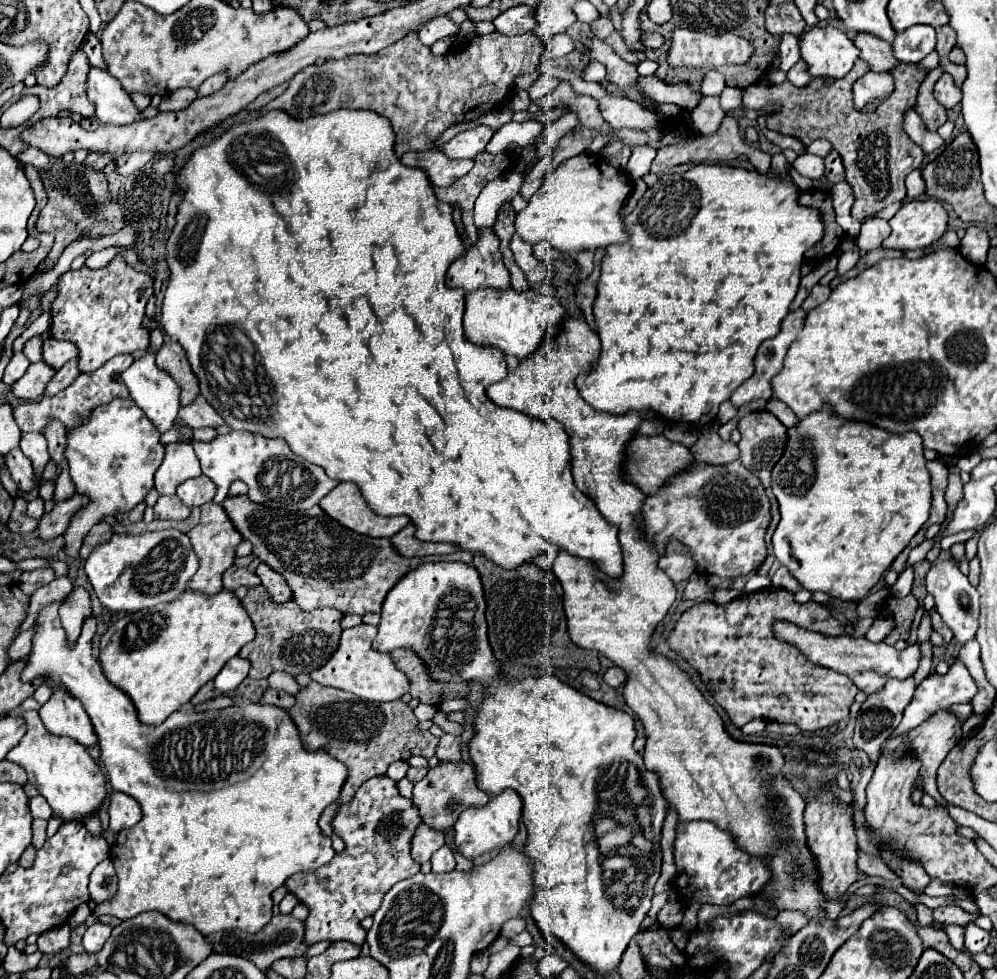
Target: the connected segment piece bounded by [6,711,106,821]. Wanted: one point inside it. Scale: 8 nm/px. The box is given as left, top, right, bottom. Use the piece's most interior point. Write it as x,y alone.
63,772

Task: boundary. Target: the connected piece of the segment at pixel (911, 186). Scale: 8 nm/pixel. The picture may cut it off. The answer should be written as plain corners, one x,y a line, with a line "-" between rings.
912,171
906,175
906,199
918,199
924,195
924,183
920,179
920,171

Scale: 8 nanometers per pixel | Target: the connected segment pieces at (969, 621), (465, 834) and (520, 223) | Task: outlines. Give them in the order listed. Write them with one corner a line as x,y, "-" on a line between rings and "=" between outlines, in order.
952,557
934,561
926,575
926,589
934,597
936,611
942,615
944,623
954,631
954,639
958,639
960,643
974,639
976,631
978,631
978,611
980,611
978,599
980,599
980,595
970,585
968,577
958,569
958,561
=
506,789
498,797
490,797
486,807
464,811
462,817
454,825
454,831
456,831
454,843
456,843
458,853
462,853
466,859
476,859
496,847
504,847
512,843
518,833
520,815
522,815
522,801
516,793
512,793
512,789
=
582,153
570,157
544,175
542,185
530,197
528,207
516,215
516,233
532,245
548,241
562,253
584,249
596,251
598,247
608,247
610,243
622,243
628,233
618,211
630,191
632,183
626,173
608,165
602,155

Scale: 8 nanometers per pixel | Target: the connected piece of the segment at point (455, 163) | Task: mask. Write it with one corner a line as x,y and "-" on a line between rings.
422,151
422,153
406,153
402,165
422,169
434,187
450,187
456,179
466,175
474,161
472,159
446,159
442,151

